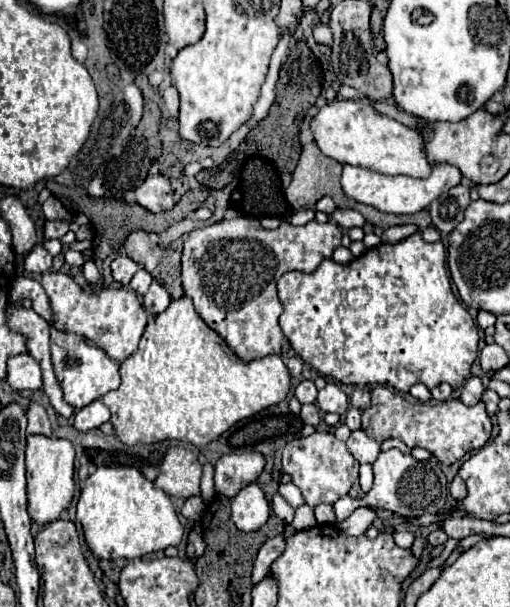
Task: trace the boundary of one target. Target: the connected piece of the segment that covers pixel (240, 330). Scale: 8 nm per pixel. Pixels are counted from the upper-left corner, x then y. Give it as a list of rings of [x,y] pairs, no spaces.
[[[231,218],[221,220],[213,226],[193,230],[183,242],[181,256],[181,278],[183,292],[193,300],[197,314],[211,326],[229,346],[231,350],[245,362],[257,360],[269,354],[283,354],[289,350],[289,342],[279,328],[279,316],[283,312],[283,304],[277,298],[277,278],[281,278],[289,270],[313,272],[323,258],[331,258],[333,250],[341,244],[341,228],[335,222],[319,224],[315,220],[293,226],[283,222],[275,230],[267,230],[259,224],[257,218]]]

